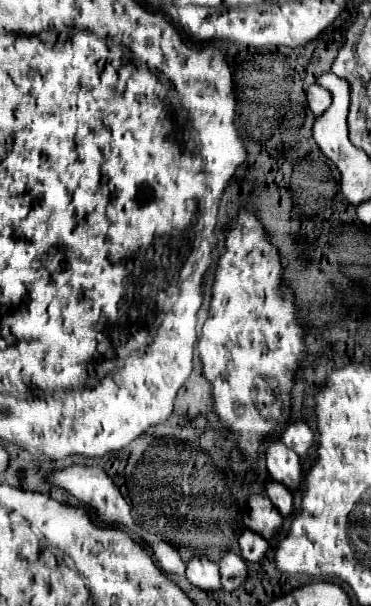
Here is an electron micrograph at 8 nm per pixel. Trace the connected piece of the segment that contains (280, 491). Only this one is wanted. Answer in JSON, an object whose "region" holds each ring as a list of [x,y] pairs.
{"region":[[[271,480],[265,486],[267,486],[269,500],[277,506],[277,510],[281,512],[281,516],[287,518],[293,512],[293,496],[291,496],[291,492],[283,484],[271,482]]]}

